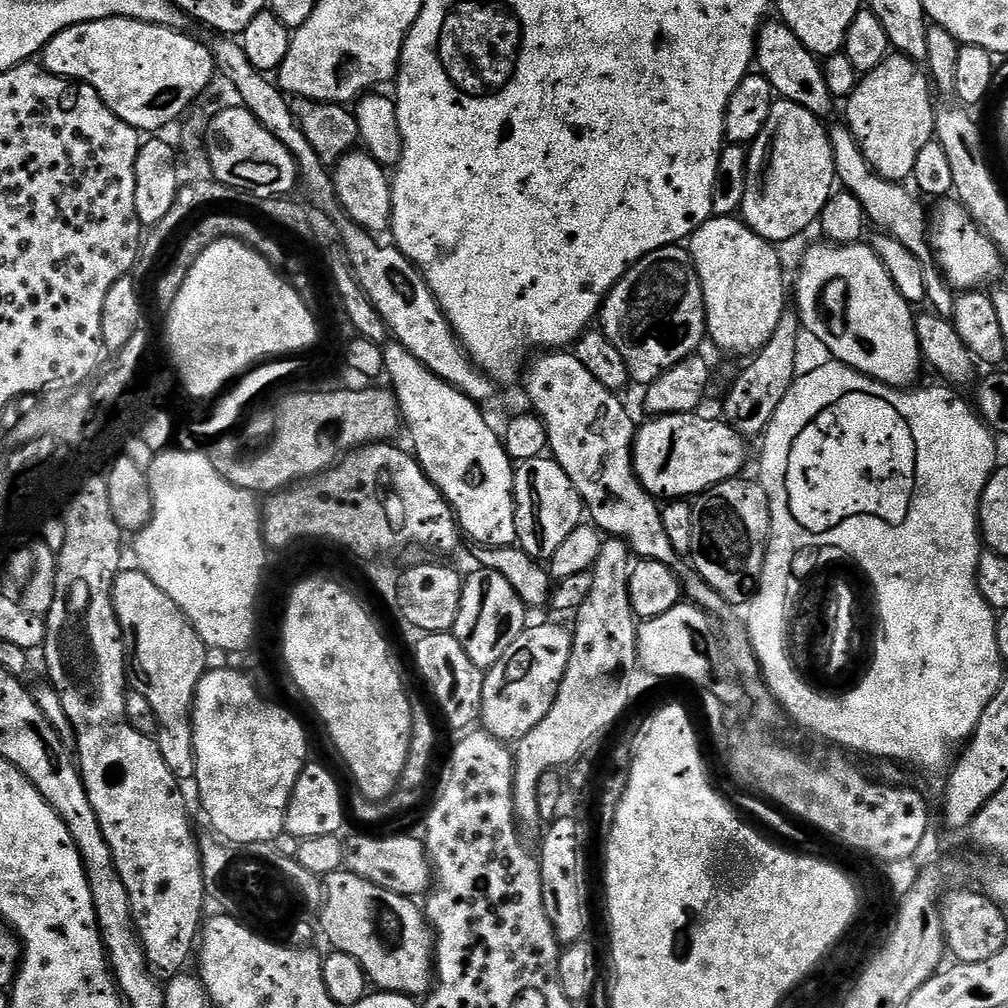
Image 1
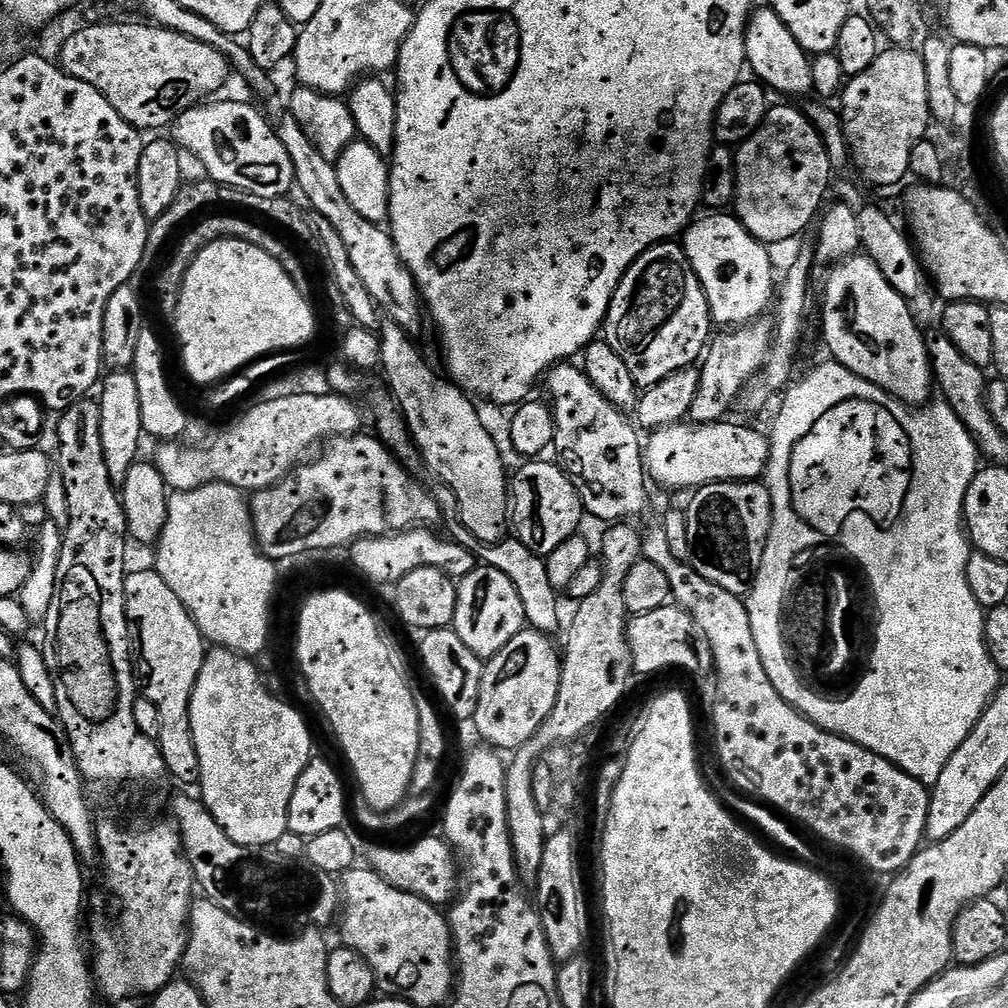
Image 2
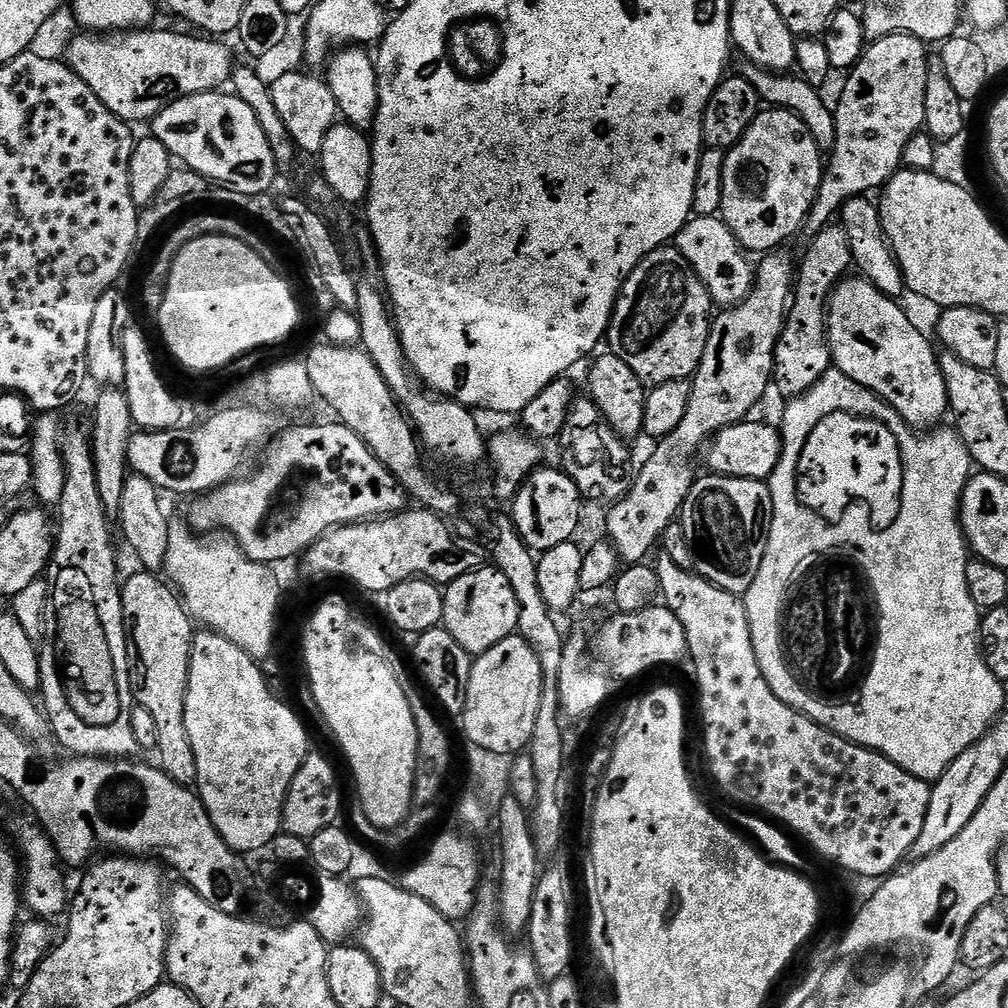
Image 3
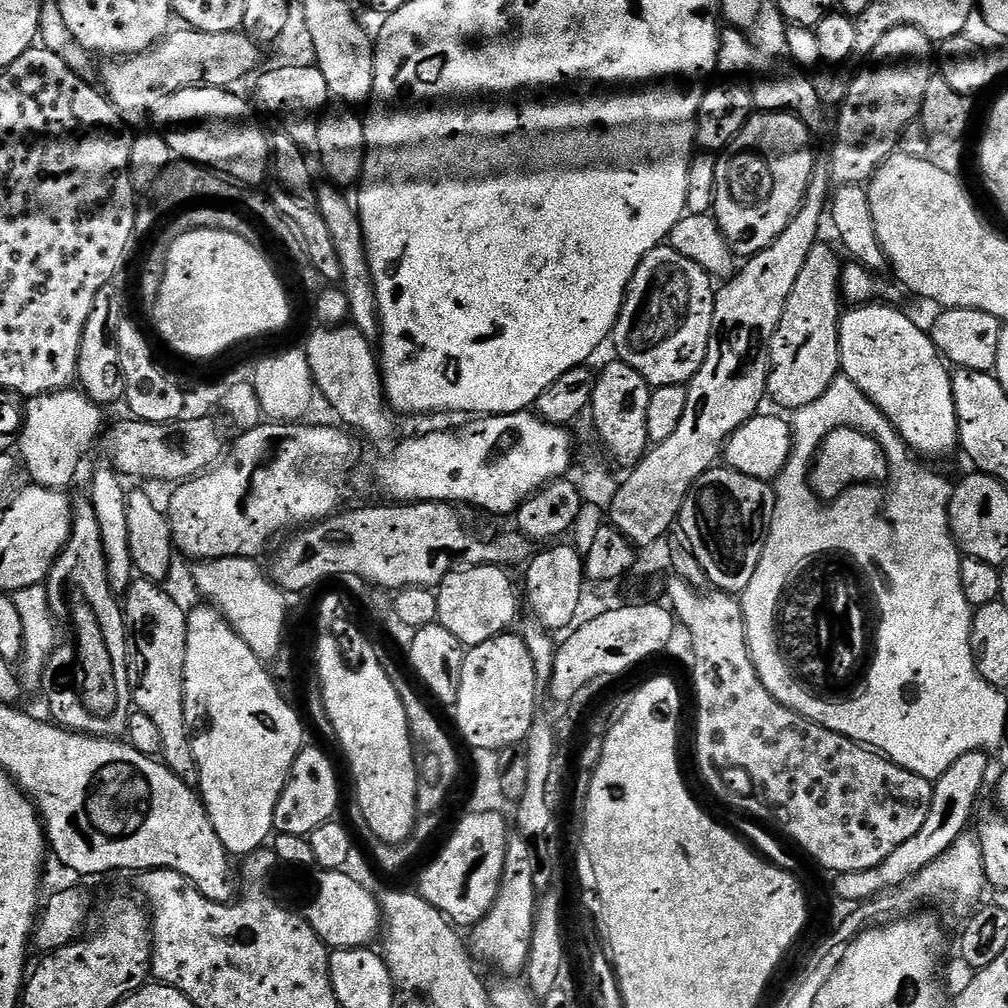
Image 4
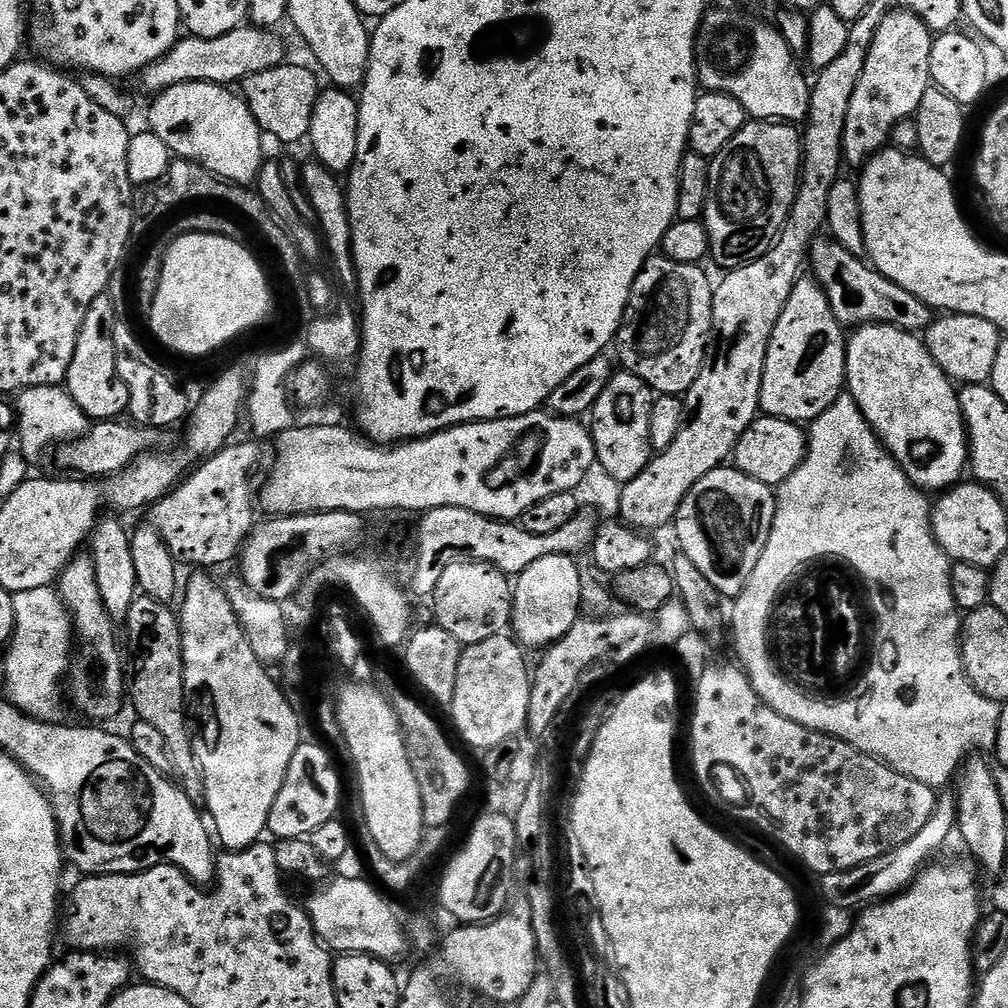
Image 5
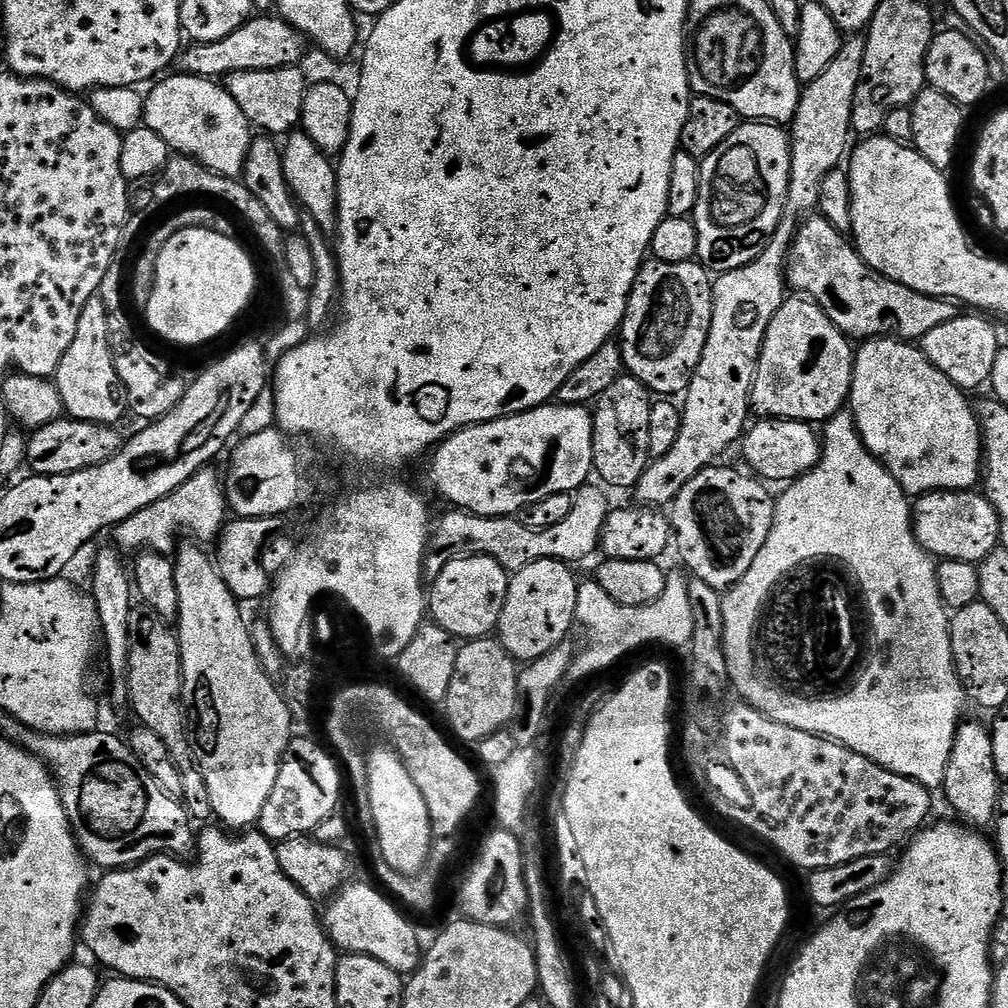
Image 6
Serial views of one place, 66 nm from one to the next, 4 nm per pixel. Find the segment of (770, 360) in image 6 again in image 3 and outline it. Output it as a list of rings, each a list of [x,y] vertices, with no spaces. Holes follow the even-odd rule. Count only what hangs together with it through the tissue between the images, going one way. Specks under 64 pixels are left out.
[[[843,227],[823,228],[807,243],[804,261],[799,261],[798,264],[788,316],[784,319],[784,329],[779,342],[776,343],[774,388],[775,391],[777,388],[784,398],[795,398],[810,391],[833,367],[832,350],[828,347],[828,305],[836,285],[849,275],[853,267],[850,242]]]

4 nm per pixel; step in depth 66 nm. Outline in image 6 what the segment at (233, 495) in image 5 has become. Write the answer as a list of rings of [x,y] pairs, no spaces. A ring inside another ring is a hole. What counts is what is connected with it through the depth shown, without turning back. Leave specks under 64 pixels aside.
[[[209,466],[196,472],[185,484],[178,486],[178,490],[166,494],[166,498],[158,498],[158,502],[138,510],[138,514],[116,525],[116,548],[124,554],[136,554],[143,550],[148,554],[171,557],[177,551],[180,532],[189,532],[192,535],[189,537],[200,542],[215,541],[229,523],[230,509],[221,473],[219,476],[214,469]]]

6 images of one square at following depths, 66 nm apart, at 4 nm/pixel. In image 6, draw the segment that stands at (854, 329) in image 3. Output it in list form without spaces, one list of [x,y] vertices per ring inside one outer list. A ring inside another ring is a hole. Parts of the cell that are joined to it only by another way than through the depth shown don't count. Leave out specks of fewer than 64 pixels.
[[[877,338],[865,340],[855,349],[852,361],[852,394],[850,397],[852,420],[855,422],[858,431],[860,431],[860,437],[863,438],[868,452],[883,464],[889,474],[909,494],[923,494],[925,492],[938,492],[941,490],[945,492],[962,492],[975,489],[981,483],[982,441],[980,438],[980,421],[976,418],[973,401],[968,401],[964,396],[967,396],[965,389],[959,388],[954,382],[950,382],[950,378],[946,378],[946,374],[942,374],[942,370],[934,367],[915,343],[895,338]]]

